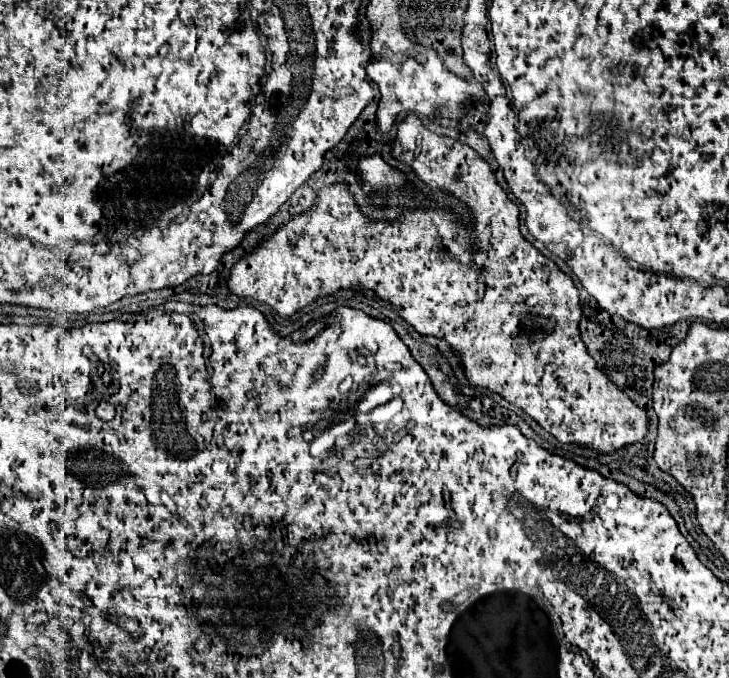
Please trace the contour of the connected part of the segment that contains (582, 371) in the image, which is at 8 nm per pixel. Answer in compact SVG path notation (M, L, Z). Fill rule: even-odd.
M407 116L399 124L393 154L395 158L405 160L427 186L455 194L471 208L471 218L477 222L473 234L475 240L481 242L479 252L467 252L471 246L469 232L459 224L459 216L455 214L417 208L397 222L369 222L355 206L347 188L343 184L333 184L319 192L315 206L307 214L283 224L275 234L265 238L253 254L233 266L229 290L235 296L249 296L269 304L283 318L289 318L299 308L337 288L373 290L379 298L395 304L399 316L419 334L445 338L451 348L463 356L461 364L473 386L497 392L537 420L541 428L553 434L559 442L577 442L605 454L639 442L647 432L647 412L635 406L589 356L579 332L581 306L573 280L521 236L519 208L497 184L491 166L485 164L473 148L429 132L415 116Z

